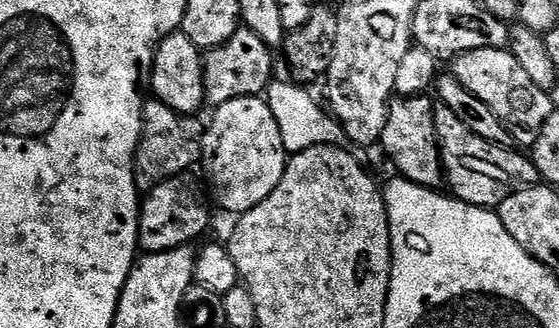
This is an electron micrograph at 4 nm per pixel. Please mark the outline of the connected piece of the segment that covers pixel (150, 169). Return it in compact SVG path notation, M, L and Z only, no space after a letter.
M144 101L143 134L139 138L139 147L135 153L135 186L140 192L157 189L162 182L185 173L197 162L200 143L187 131L183 122L186 122L184 115L170 110L164 102Z

